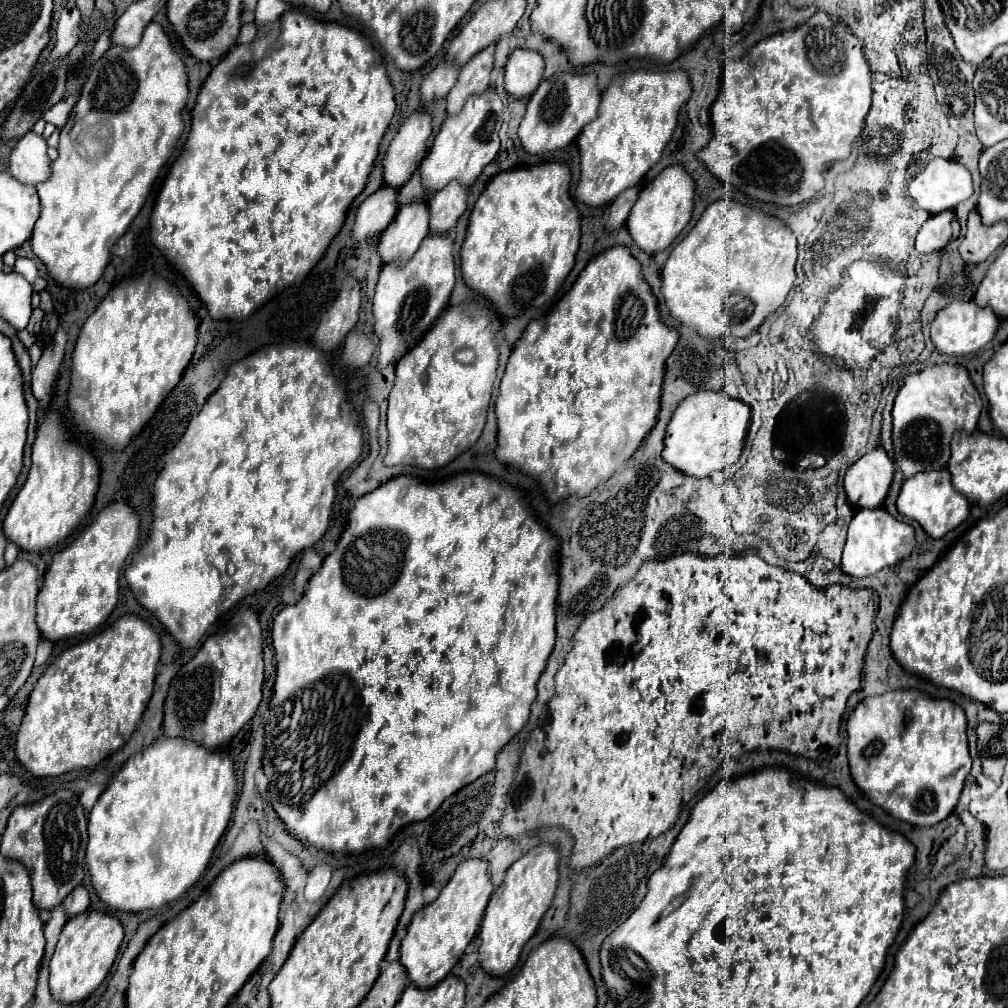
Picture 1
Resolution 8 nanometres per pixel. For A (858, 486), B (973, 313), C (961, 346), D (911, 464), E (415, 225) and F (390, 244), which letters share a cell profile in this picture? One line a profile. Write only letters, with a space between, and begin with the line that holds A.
A
B C
D
E F

